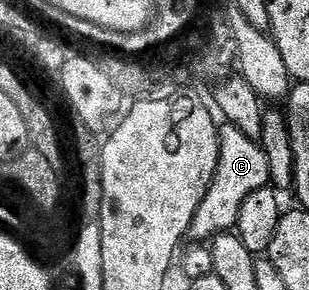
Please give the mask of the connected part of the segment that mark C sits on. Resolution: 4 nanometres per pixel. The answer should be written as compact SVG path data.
M225 123L220 133L219 165L207 189L207 197L199 201L199 209L195 209L195 217L189 226L188 238L193 241L209 241L214 235L232 232L237 225L239 209L243 209L243 201L247 201L255 189L263 189L271 183L271 165L267 165L267 153L263 153L258 140L247 137L247 133L230 123Z

